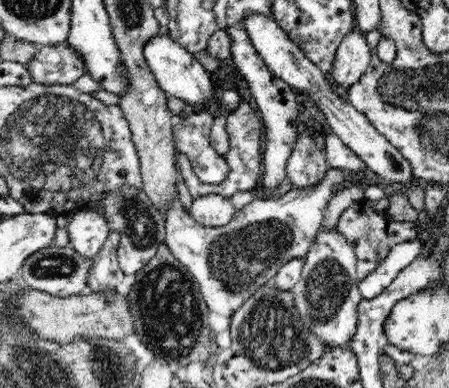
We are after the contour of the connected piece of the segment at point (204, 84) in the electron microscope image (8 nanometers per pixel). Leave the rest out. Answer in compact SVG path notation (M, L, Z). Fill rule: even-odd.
M158 34L152 38L144 46L143 54L148 68L150 68L159 86L168 96L178 97L178 99L182 99L182 101L186 101L186 104L190 103L190 105L210 105L210 103L216 103L216 109L218 109L218 101L220 101L219 105L224 105L224 109L228 109L228 111L236 109L234 105L242 103L240 95L234 89L232 91L224 91L220 95L216 91L216 87L214 87L214 81L210 79L210 75L196 60L196 57L189 51L186 51L178 42L168 37L168 34ZM212 95L216 95L216 97L212 97Z

